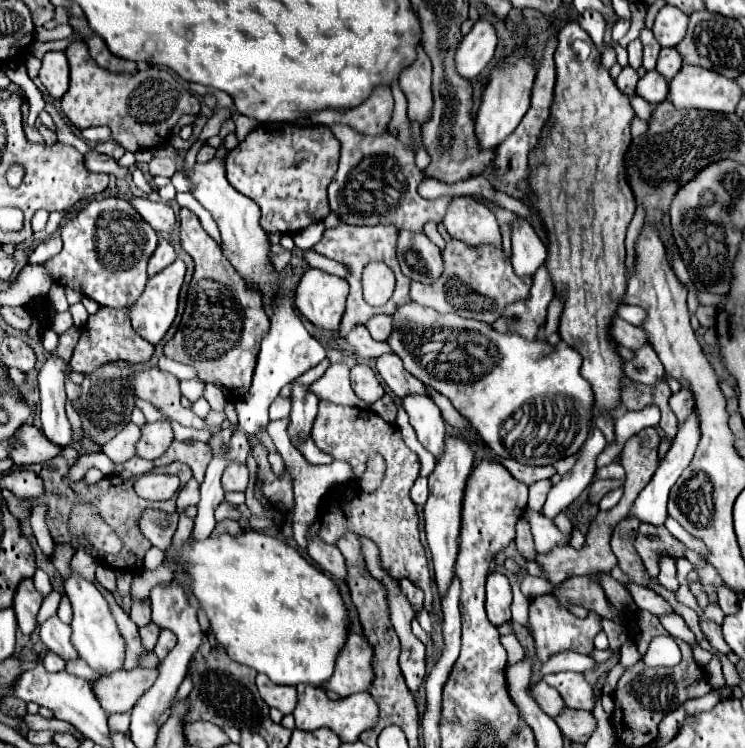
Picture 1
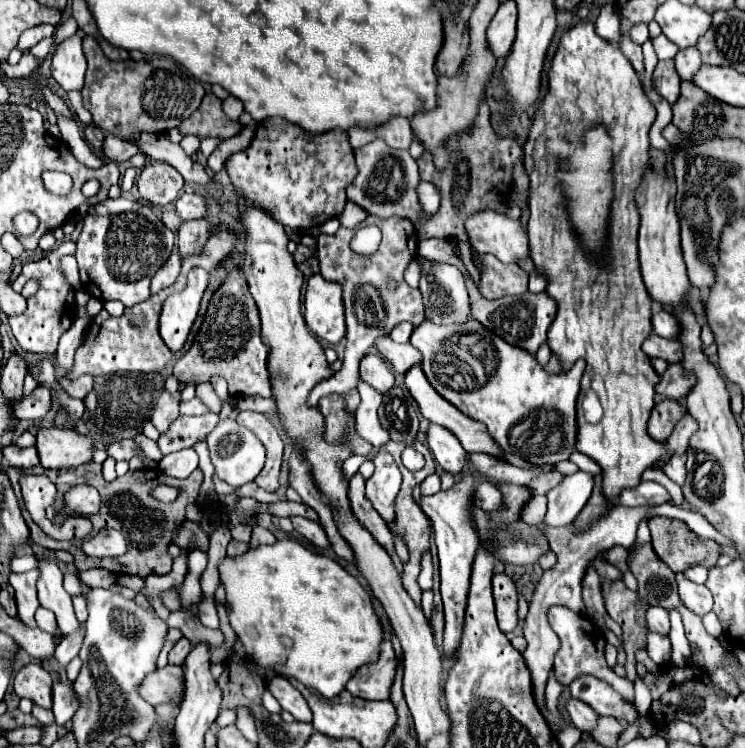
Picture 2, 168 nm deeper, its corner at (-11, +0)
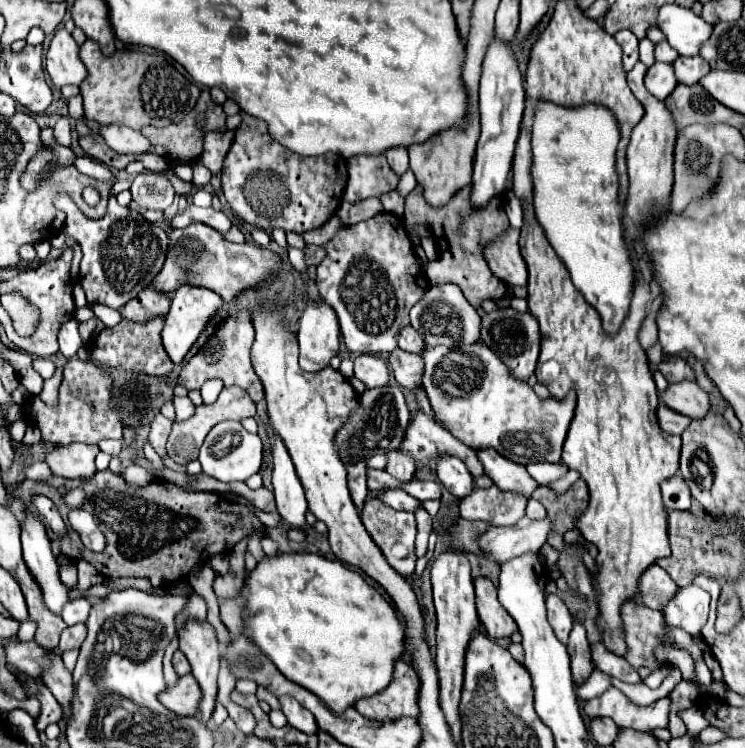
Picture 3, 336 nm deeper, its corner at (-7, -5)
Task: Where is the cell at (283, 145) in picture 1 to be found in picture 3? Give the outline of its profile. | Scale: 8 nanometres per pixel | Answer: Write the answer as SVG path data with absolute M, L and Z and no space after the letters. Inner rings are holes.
M243 114L235 142L223 162L223 192L231 208L247 222L265 232L281 228L303 234L323 226L339 208L347 184L347 164L339 154L301 156L271 138L267 124Z

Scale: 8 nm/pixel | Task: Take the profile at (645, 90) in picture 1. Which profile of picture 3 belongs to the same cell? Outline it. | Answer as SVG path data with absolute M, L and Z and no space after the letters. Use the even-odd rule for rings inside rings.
M655 62L645 76L645 88L657 98L657 100L665 100L677 86L677 78L673 74L673 66L671 64L661 64Z

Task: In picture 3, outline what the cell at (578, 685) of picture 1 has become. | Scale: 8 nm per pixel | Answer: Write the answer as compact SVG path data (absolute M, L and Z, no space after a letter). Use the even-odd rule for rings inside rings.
M609 686L601 696L585 700L587 716L609 716L619 728L633 728L651 732L653 728L667 728L671 698L661 698L651 706L635 706L621 690Z

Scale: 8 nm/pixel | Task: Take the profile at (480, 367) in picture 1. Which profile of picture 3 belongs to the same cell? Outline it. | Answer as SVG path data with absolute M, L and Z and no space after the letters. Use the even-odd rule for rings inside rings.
M481 340L475 342L475 344L461 344L459 348L447 348L447 346L435 346L435 348L431 348L431 346L427 344L427 346L423 348L423 354L421 354L421 356L423 356L423 362L425 362L423 388L425 388L427 396L429 396L429 402L431 402L433 410L435 410L435 416L437 416L437 420L439 420L455 438L459 438L463 444L467 444L467 446L471 446L471 448L489 448L489 446L491 446L491 448L495 448L503 458L507 458L507 460L511 460L511 462L517 462L517 464L529 464L529 462L559 462L559 460L561 460L563 442L565 442L565 436L567 436L567 430L569 430L569 422L571 422L573 410L575 410L575 388L571 388L569 394L567 394L565 398L561 398L561 400L559 400L559 398L553 398L553 396L549 396L549 398L539 398L527 382L515 380L515 376L511 376L511 372L507 372L507 366L505 366L501 360L497 360L495 352L491 352L491 348L487 348Z

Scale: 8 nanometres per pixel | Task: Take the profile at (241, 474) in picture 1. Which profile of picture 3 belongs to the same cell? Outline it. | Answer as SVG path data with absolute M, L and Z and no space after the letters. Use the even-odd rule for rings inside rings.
M229 420L229 422L219 422L217 426L211 428L207 434L201 452L199 452L199 462L203 466L203 472L211 478L217 478L221 482L235 482L241 480L245 482L249 476L259 472L261 466L261 438L257 434L249 434L241 422Z

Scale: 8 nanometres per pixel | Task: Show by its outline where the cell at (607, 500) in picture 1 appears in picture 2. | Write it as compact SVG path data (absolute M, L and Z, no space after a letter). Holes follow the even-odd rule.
M643 481L639 487L623 491L619 503L627 507L657 507L663 503L671 503L671 495L663 485L655 481Z

